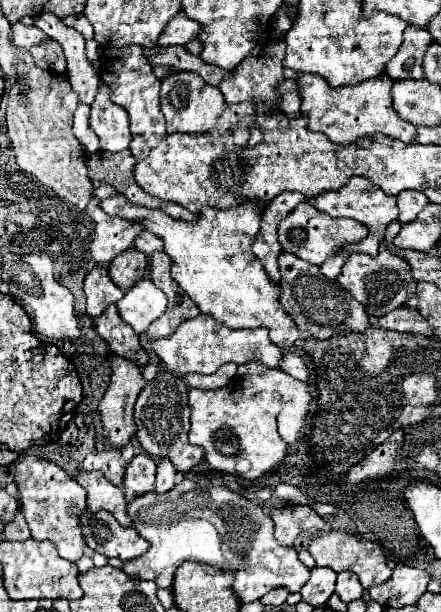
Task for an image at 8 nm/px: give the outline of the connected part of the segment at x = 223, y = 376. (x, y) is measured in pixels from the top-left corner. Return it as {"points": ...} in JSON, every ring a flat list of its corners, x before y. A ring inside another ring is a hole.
{"points":[[227,363,227,365,223,365,221,369,217,369,211,375,189,373,183,379,185,379,185,383,189,387,195,387,195,389,217,389,217,387,225,387,235,377,235,371,237,371,237,365]]}

